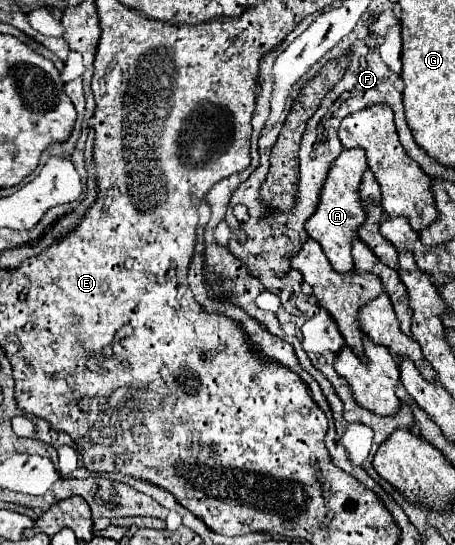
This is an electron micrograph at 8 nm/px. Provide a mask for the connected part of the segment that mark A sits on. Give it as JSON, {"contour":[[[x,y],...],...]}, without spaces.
{"contour":[[[343,149],[329,167],[315,213],[305,223],[305,231],[309,233],[309,237],[323,247],[327,259],[339,273],[347,273],[353,269],[351,239],[357,237],[357,227],[365,219],[361,199],[359,199],[359,183],[365,169],[367,169],[367,161],[361,149]]]}

